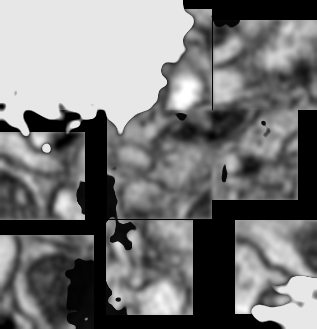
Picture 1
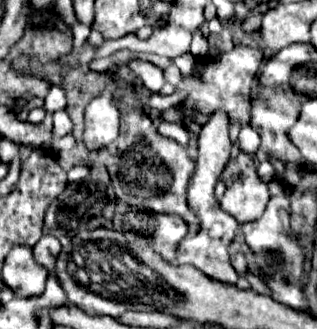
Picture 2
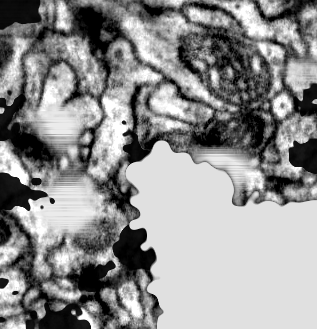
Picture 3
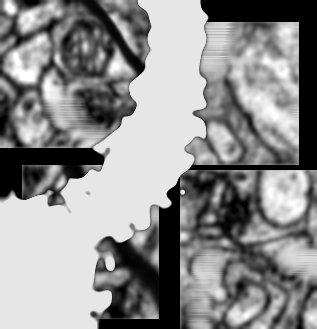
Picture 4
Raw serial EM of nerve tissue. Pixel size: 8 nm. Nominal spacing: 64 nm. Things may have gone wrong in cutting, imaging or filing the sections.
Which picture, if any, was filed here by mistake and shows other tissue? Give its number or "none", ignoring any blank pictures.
none

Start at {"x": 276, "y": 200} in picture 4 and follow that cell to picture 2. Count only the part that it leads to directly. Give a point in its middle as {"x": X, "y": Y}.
{"x": 100, "y": 119}

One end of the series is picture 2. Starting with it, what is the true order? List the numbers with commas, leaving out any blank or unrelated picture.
2, 1, 3, 4

